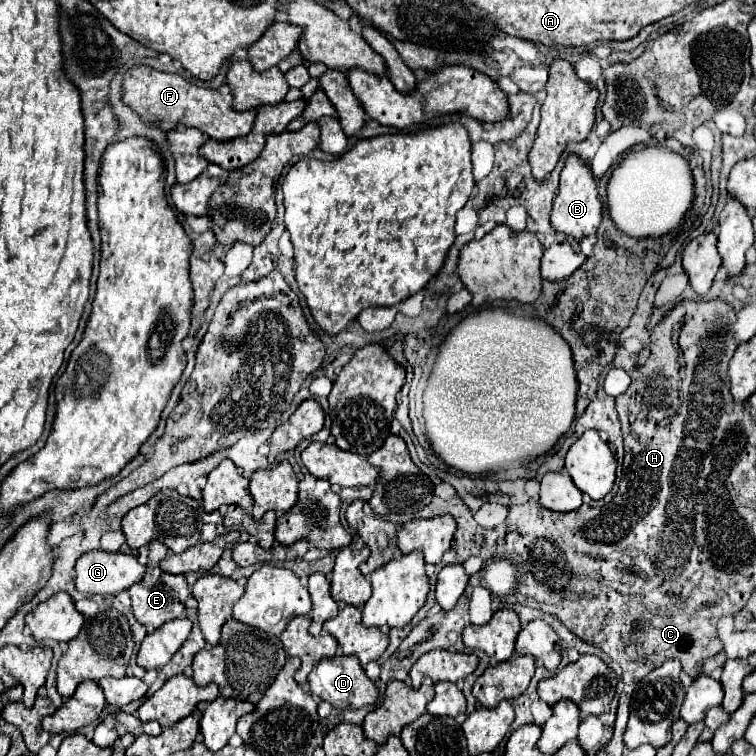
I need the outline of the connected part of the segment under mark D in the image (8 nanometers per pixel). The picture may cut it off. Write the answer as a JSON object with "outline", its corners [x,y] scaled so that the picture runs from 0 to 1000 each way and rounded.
{"outline":[[[439,868],[423,873],[413,889],[407,892],[407,905],[410,905],[410,918],[421,926],[437,929],[442,937],[479,937],[479,934],[492,934],[500,926],[500,910],[497,905],[481,892],[476,876],[471,868]]]}

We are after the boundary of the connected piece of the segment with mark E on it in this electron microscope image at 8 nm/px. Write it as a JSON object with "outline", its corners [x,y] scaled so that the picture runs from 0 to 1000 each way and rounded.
{"outline":[[[201,714],[196,720],[198,725],[198,733],[196,733],[196,746],[193,746],[193,759],[190,765],[183,770],[183,772],[175,772],[169,778],[169,786],[175,791],[175,810],[177,810],[177,817],[188,825],[188,828],[196,828],[196,831],[212,831],[214,825],[225,823],[225,820],[233,820],[243,812],[243,796],[246,791],[251,788],[251,780],[249,780],[249,770],[246,770],[246,762],[235,762],[235,759],[222,759],[212,751],[212,741],[217,738],[220,733],[220,722],[209,714]]]}

